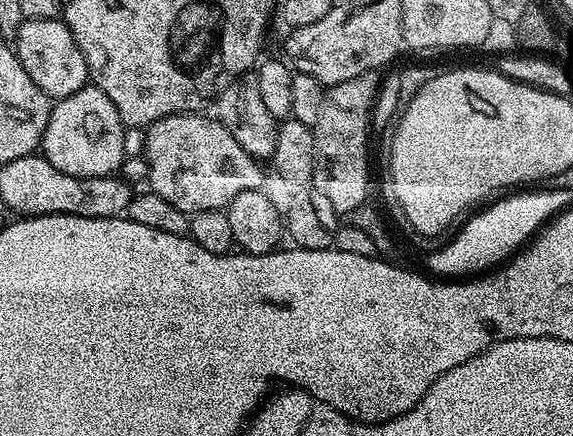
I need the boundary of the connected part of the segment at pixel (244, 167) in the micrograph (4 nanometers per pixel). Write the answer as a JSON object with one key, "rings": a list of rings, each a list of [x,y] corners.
{"rings":[[[182,112],[144,129],[143,160],[149,167],[148,187],[159,198],[171,202],[171,206],[179,206],[179,210],[190,214],[216,208],[224,210],[235,194],[266,187],[262,161],[247,154],[218,119],[205,115]]]}

